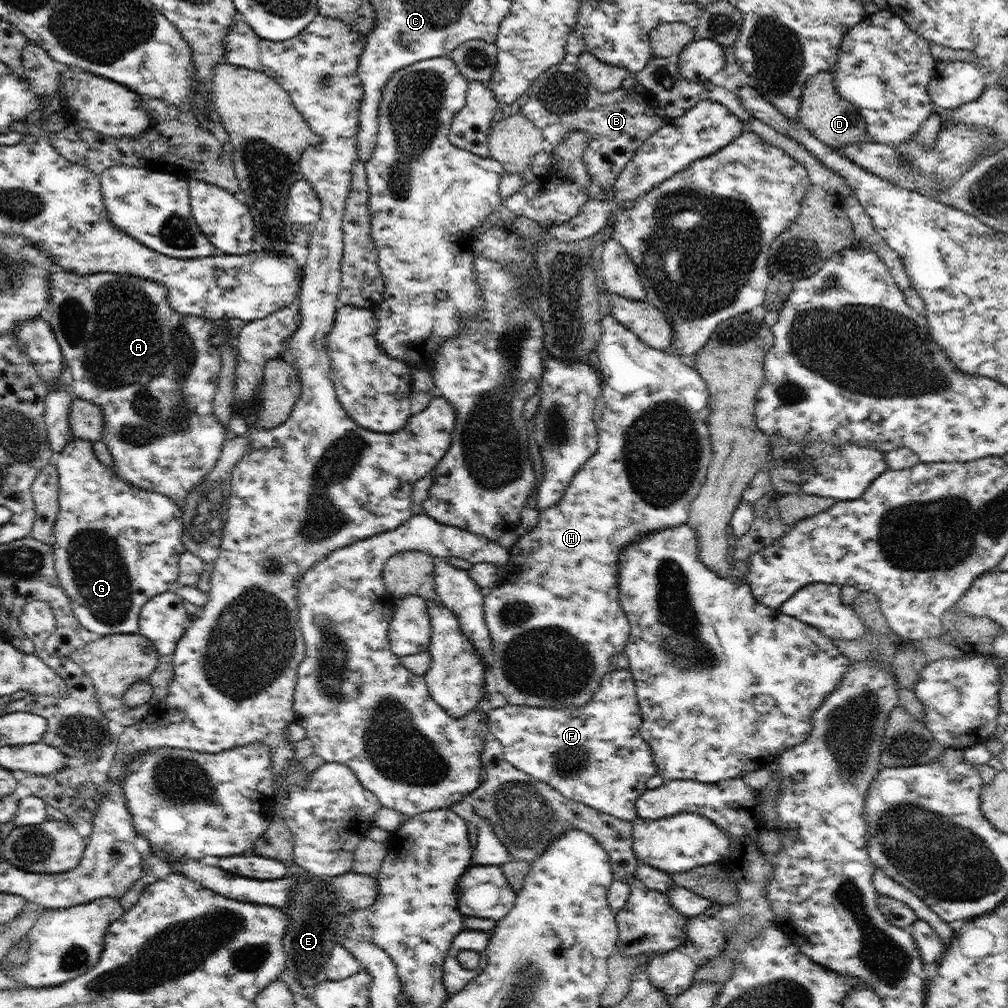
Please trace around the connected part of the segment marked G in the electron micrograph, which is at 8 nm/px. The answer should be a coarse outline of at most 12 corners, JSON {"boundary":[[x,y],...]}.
{"boundary":[[74,437],[54,568],[91,633],[173,589],[183,511]]}

